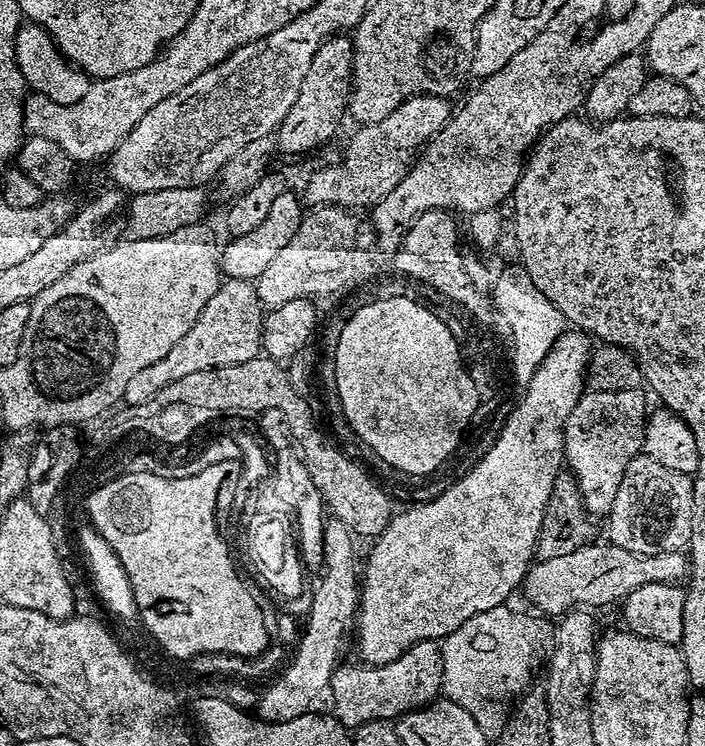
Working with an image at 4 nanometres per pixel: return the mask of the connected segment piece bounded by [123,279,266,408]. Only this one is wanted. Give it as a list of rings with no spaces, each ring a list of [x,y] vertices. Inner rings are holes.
[[[225,279],[202,314],[198,314],[194,326],[190,326],[190,330],[178,338],[174,350],[166,353],[166,358],[158,358],[158,362],[146,366],[146,370],[138,370],[138,374],[126,382],[123,403],[129,408],[142,406],[142,402],[150,402],[150,398],[154,398],[162,386],[170,386],[170,382],[178,382],[178,378],[186,378],[186,374],[250,362],[250,358],[262,352],[260,339],[265,315],[266,309],[260,303],[260,295],[256,293],[253,281]]]

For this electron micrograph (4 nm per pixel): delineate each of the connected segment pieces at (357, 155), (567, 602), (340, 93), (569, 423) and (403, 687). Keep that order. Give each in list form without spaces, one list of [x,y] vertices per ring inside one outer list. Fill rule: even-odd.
[[[412,96],[401,102],[394,114],[386,114],[382,122],[357,127],[357,132],[349,138],[344,148],[344,157],[337,164],[318,169],[309,178],[307,203],[357,210],[367,209],[386,198],[386,194],[390,194],[390,190],[394,190],[394,186],[406,178],[408,169],[421,155],[428,141],[438,135],[452,119],[454,108],[448,104],[451,103],[443,96]]]
[[[611,542],[600,543],[587,544],[561,557],[535,561],[529,567],[524,576],[522,593],[536,606],[537,613],[558,618],[577,608],[617,603],[648,582],[679,583],[689,575],[689,557],[683,551],[646,555],[625,550]]]
[[[351,35],[330,36],[322,42],[322,46],[318,46],[318,54],[310,58],[310,70],[306,70],[302,90],[298,90],[298,98],[294,106],[290,106],[290,114],[282,118],[280,127],[274,133],[276,147],[281,153],[300,156],[303,152],[312,152],[322,147],[339,130],[340,119],[346,116],[348,97],[352,91],[353,62]]]
[[[640,388],[614,390],[613,392],[585,391],[579,402],[570,410],[570,418],[564,423],[564,459],[567,471],[576,477],[589,513],[606,514],[614,506],[618,486],[622,486],[622,474],[644,447],[644,421],[650,415],[648,400]]]
[[[419,640],[389,664],[361,666],[359,663],[341,663],[332,671],[331,711],[345,728],[354,730],[362,726],[362,722],[395,721],[407,712],[425,708],[441,695],[444,686],[444,663],[440,650],[437,641]]]

